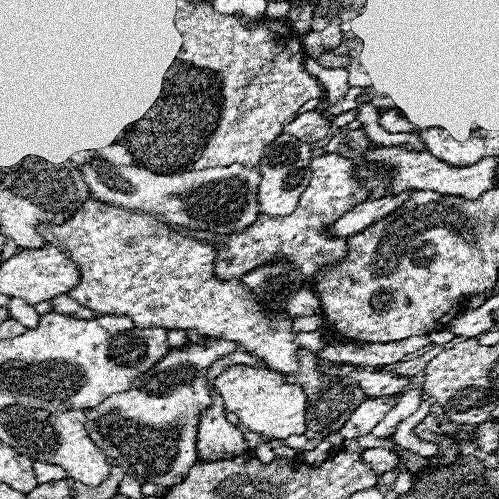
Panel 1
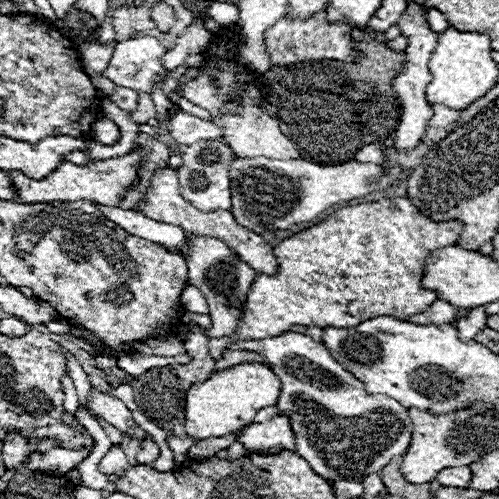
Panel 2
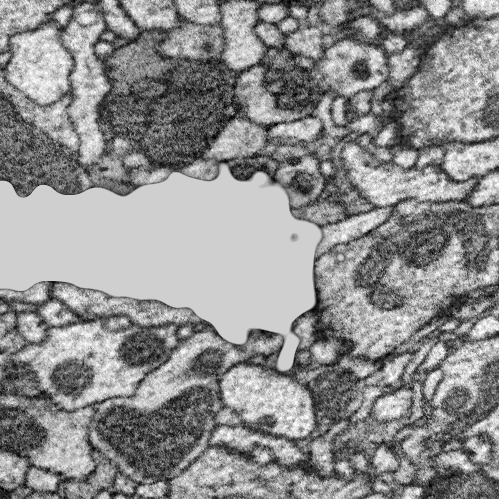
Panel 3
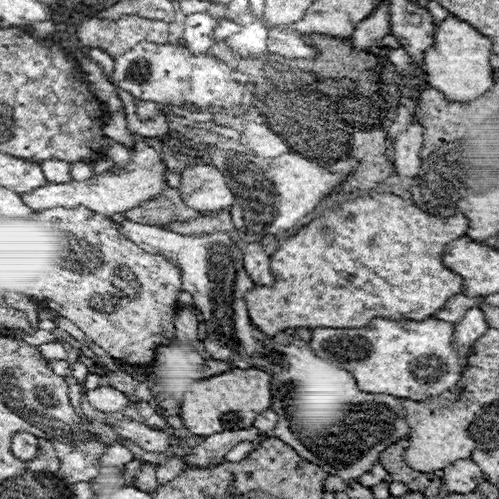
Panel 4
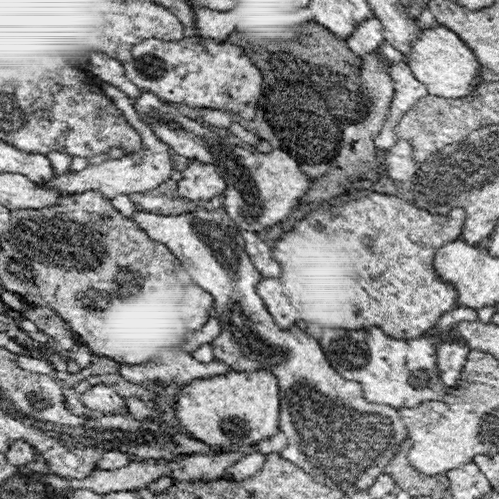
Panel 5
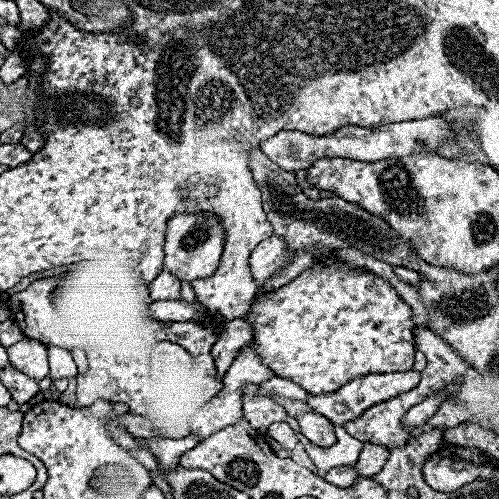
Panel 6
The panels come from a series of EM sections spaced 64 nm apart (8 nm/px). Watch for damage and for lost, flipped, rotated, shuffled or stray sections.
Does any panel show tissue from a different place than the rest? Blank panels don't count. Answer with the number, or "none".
6

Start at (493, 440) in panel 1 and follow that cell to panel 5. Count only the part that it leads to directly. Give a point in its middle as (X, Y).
(19, 454)

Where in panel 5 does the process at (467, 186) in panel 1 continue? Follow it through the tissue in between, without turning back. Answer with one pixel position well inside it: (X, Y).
(144, 170)

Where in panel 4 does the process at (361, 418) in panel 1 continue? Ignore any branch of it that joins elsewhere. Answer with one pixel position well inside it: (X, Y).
(107, 399)

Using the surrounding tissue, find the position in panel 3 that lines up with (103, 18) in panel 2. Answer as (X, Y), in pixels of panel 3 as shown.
(395, 18)

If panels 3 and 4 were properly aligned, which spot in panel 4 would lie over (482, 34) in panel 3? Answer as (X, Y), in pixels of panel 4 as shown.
(20, 40)

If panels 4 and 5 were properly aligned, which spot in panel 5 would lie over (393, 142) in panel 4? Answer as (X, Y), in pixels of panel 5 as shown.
(388, 141)

